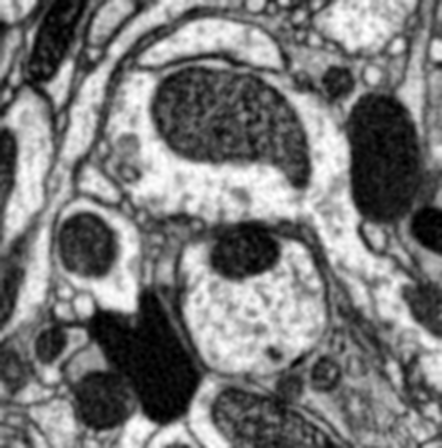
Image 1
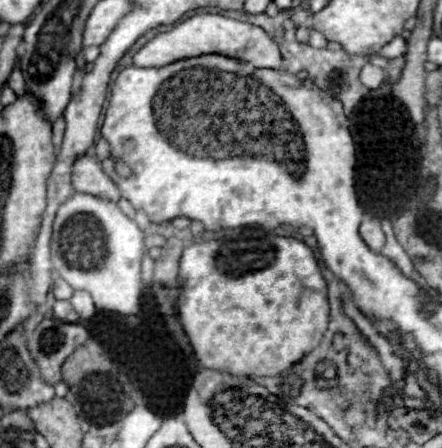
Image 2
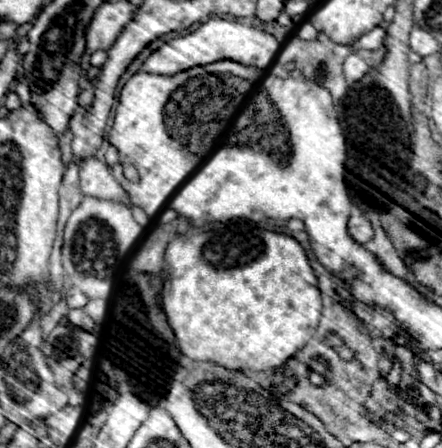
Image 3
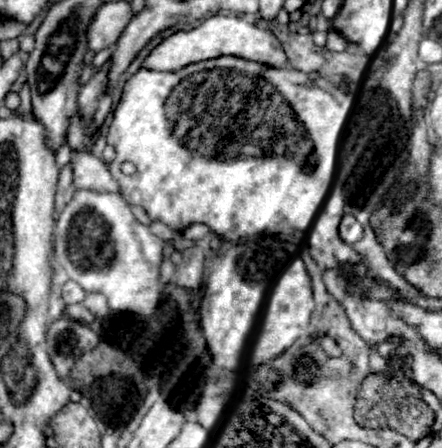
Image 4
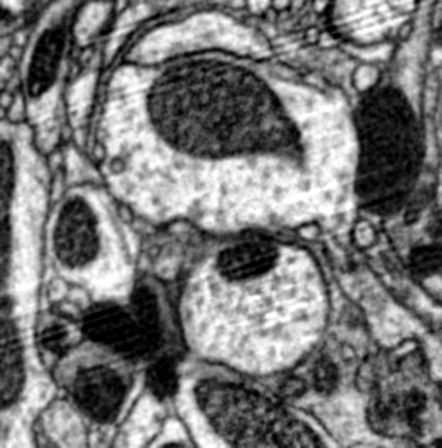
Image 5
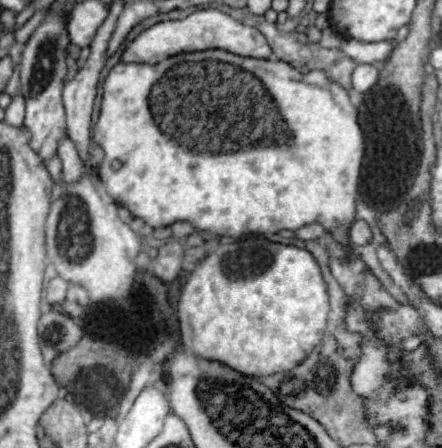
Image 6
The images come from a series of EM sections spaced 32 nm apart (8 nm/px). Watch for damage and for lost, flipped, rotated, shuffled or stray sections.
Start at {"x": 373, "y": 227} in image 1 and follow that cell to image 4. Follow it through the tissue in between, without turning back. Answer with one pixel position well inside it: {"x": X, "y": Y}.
{"x": 351, "y": 231}

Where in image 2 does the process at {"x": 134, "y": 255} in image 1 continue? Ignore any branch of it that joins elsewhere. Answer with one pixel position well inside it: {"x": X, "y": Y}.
{"x": 96, "y": 249}

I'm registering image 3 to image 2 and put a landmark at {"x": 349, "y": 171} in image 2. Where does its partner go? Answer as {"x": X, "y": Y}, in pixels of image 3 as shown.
{"x": 338, "y": 164}

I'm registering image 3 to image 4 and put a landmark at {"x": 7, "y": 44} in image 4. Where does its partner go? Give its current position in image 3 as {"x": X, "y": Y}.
{"x": 3, "y": 44}

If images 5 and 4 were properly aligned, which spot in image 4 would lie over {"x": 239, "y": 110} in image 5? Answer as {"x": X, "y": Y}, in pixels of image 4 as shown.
{"x": 251, "y": 114}

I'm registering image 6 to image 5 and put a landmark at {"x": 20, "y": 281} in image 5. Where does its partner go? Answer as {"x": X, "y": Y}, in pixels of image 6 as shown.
{"x": 20, "y": 281}

